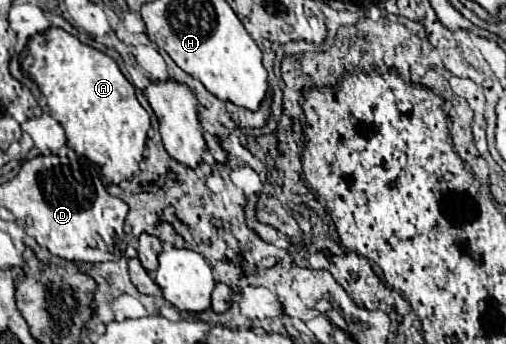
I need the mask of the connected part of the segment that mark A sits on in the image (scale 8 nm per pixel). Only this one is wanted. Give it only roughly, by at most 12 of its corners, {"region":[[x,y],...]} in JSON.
{"region":[[61,28],[23,70],[69,148],[111,184],[139,170],[149,114],[107,54]]}

